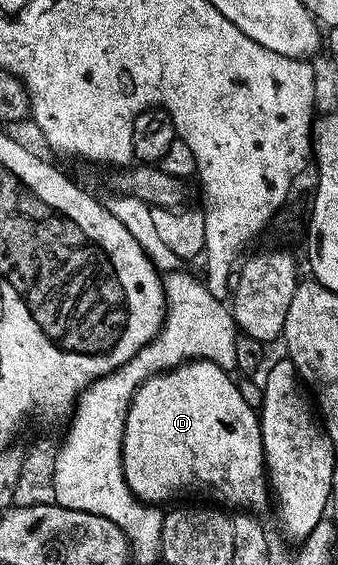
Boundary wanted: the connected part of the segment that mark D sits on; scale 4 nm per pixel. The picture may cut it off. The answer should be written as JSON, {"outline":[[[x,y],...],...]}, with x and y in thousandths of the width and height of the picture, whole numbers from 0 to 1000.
{"outline":[[[541,641],[524,648],[518,655],[491,655],[482,662],[459,662],[456,667],[438,671],[408,692],[396,696],[391,715],[379,722],[379,736],[373,738],[373,763],[361,773],[361,827],[367,828],[367,842],[385,869],[402,876],[420,888],[435,892],[482,892],[503,881],[503,874],[598,874],[609,873],[624,881],[624,890],[654,892],[660,897],[704,896],[719,904],[775,906],[805,881],[802,869],[793,865],[793,841],[787,837],[787,809],[781,807],[781,793],[775,791],[775,766],[769,765],[769,733],[766,727],[749,726],[725,712],[704,692],[704,676],[680,671],[683,664],[672,657],[657,655],[639,644],[624,641]]]}

